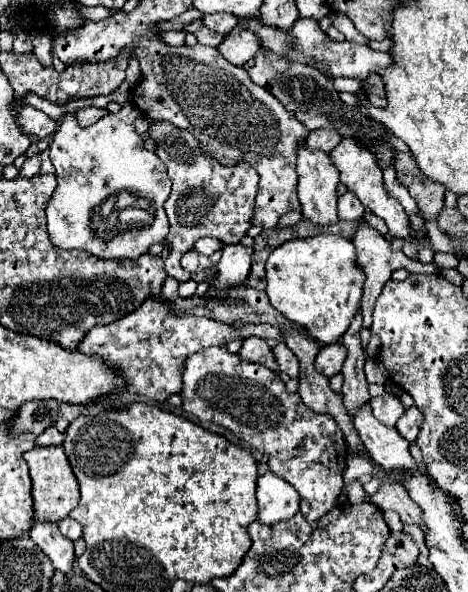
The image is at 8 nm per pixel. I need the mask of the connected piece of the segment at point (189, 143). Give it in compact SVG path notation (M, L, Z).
M152 124L150 138L158 142L156 156L166 164L168 176L172 180L172 194L164 204L170 220L170 234L166 238L170 244L170 256L164 260L164 266L168 276L176 278L178 282L186 282L190 280L190 274L180 268L180 258L198 238L212 236L222 244L234 244L246 236L260 176L246 162L222 166L216 160L210 160L202 154L198 140L194 140L188 132L174 128L172 124Z

